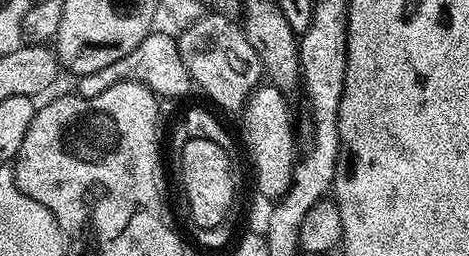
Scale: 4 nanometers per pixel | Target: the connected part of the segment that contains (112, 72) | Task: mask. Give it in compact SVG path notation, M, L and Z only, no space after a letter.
M156 32L147 34L143 43L139 43L139 47L135 47L135 51L131 51L131 55L123 55L123 59L115 59L115 63L111 63L99 71L82 73L76 78L76 81L75 93L78 97L103 95L103 91L107 91L107 87L115 87L115 83L120 81L134 81L145 85L161 99L181 97L188 89L191 89L189 72L187 67L183 67L183 55L179 55L177 37Z

